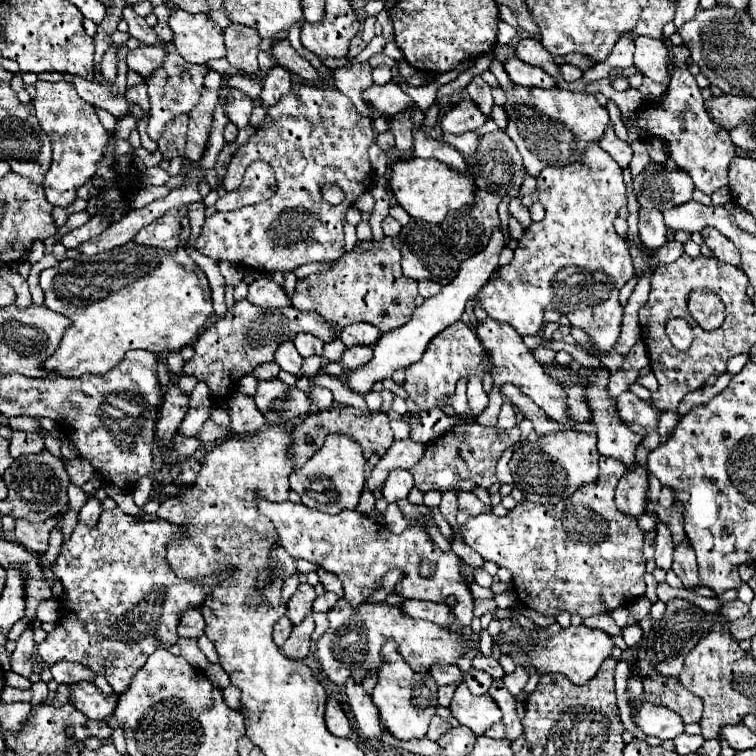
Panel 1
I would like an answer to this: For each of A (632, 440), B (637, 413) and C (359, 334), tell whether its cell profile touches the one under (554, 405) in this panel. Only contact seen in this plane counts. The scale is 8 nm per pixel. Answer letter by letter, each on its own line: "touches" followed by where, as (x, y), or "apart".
A: touches (595, 425)
B: apart
C: apart

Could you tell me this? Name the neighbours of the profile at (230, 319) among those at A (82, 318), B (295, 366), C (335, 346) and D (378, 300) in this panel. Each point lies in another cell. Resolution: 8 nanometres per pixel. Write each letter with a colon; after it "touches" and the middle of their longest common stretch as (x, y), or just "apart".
A: touches (201, 330)
B: touches (279, 345)
C: touches (332, 339)
D: touches (317, 313)

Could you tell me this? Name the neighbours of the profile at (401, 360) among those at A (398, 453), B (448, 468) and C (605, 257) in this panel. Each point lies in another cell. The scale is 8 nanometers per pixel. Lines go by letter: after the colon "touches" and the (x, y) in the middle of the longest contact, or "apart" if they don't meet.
A: apart
B: apart
C: touches (485, 282)

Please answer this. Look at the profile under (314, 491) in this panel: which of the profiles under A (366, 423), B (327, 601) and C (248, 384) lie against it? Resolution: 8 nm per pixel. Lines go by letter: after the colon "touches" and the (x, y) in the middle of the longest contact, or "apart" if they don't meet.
A: touches (323, 444)
B: apart
C: apart

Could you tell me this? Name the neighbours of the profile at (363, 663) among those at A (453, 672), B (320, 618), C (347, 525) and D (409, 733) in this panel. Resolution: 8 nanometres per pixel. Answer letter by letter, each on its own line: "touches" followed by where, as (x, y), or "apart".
A: touches (442, 661)
B: touches (326, 629)
C: touches (351, 605)
D: touches (400, 656)

